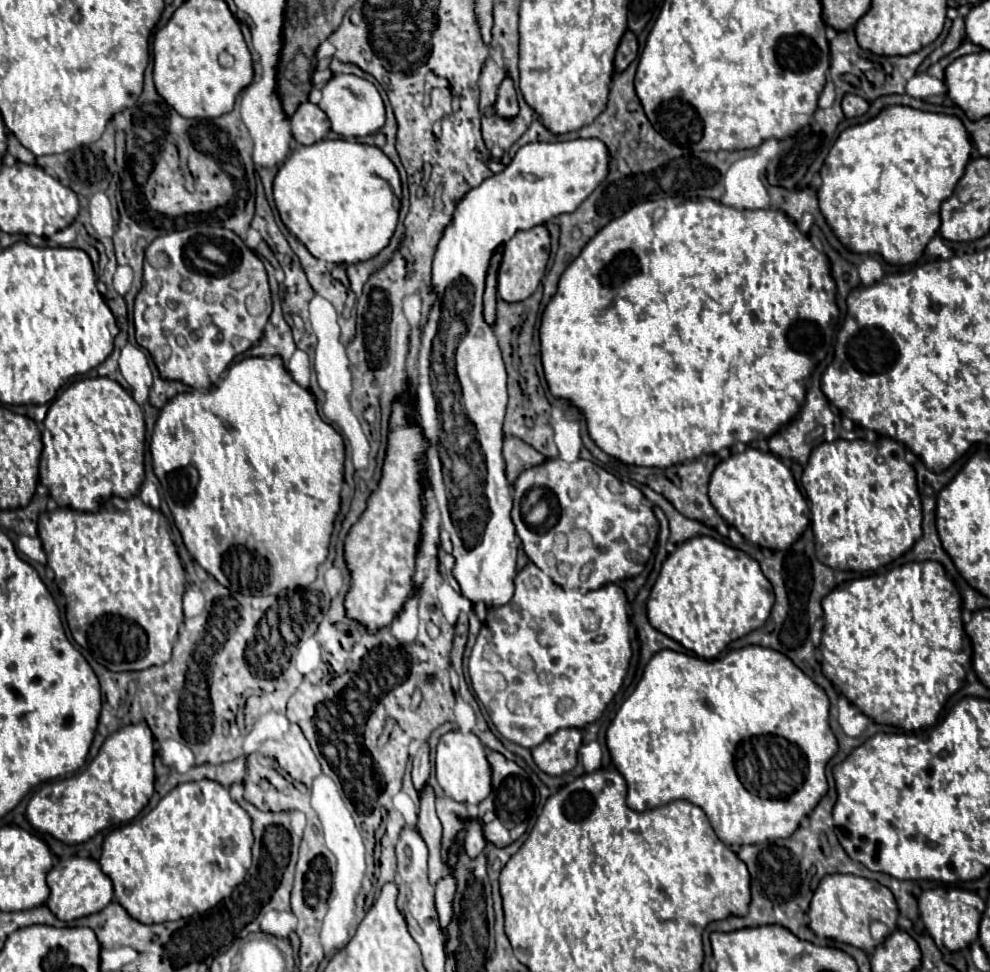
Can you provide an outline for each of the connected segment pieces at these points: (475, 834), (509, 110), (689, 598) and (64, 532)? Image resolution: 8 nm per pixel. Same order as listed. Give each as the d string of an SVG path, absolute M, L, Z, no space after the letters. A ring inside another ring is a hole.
M469 818L467 822L467 838L465 838L465 852L471 860L475 860L487 842L483 842L483 832L479 830L479 824L475 818Z
M505 78L503 84L499 86L499 96L495 102L495 114L499 118L505 118L505 120L511 120L519 114L517 94L515 94L515 86L513 86L511 78Z
M695 536L679 544L677 550L669 554L667 560L663 562L659 578L653 584L647 600L647 616L651 626L655 626L655 630L677 640L687 650L695 652L699 658L711 660L729 642L749 634L751 630L757 630L771 614L773 604L775 604L775 594L771 582L763 576L757 560L753 560L743 550L731 548L711 536Z
M111 496L109 500L105 500L97 512L75 512L71 508L57 508L53 512L45 512L39 516L39 538L43 542L43 550L47 554L47 562L51 566L51 570L55 572L55 582L59 584L61 592L67 598L67 624L71 630L73 640L87 650L99 664L103 664L105 668L113 670L113 672L123 672L123 670L145 670L151 666L159 666L163 662L167 662L171 658L171 648L173 642L177 638L177 630L179 624L183 622L183 610L181 610L181 596L185 592L185 568L177 556L177 548L171 542L169 536L169 528L167 528L167 520L165 516L143 504L139 496L133 498L119 498L119 496Z

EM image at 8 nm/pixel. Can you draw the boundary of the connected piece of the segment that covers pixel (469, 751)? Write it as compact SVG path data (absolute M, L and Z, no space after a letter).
M459 730L447 732L437 744L437 782L457 802L479 804L491 792L491 768L485 758L485 748L475 734L463 734Z

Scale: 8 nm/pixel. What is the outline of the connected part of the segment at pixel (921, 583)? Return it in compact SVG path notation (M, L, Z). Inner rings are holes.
M933 560L909 562L909 564L903 564L899 568L889 570L885 576L857 578L857 580L849 582L847 586L831 590L831 594L827 594L823 598L823 610L825 610L825 628L823 628L823 638L821 638L821 646L819 646L819 650L823 654L823 674L843 692L843 696L847 696L849 702L859 706L859 710L863 710L863 714L867 714L869 718L873 718L879 724L899 726L899 728L909 730L909 732L931 726L937 720L937 714L941 712L947 698L959 690L959 686L965 680L967 670L971 670L971 644L967 642L967 634L963 630L961 594L955 588L955 584L947 578L947 574L939 562L933 562Z

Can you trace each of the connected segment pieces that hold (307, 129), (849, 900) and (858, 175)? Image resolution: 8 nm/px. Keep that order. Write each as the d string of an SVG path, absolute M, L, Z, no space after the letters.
M311 102L301 104L291 116L291 132L299 144L315 144L323 140L329 130L331 124L327 114Z
M827 874L813 894L811 908L809 908L809 926L817 936L825 936L837 942L847 942L871 954L875 946L879 946L879 942L871 938L869 924L873 920L879 920L887 924L891 932L895 930L897 914L899 910L897 910L895 898L887 886L853 874Z
M889 106L885 110L881 110L875 118L863 122L863 124L857 124L857 126L849 126L845 128L837 142L833 144L833 148L829 150L827 158L825 158L825 164L821 168L821 178L823 178L823 184L817 192L819 196L819 208L827 220L827 224L833 228L833 232L837 234L837 238L847 246L851 248L853 252L857 254L879 254L885 262L889 264L909 264L909 262L915 262L925 246L929 244L929 240L937 234L939 226L941 226L941 218L939 218L939 208L941 208L941 202L947 200L951 194L953 194L953 188L955 184L959 182L969 158L971 158L971 150L973 150L973 144L971 144L971 138L963 126L963 122L953 116L953 114L935 114L935 112L925 112L925 110L915 110L911 106Z

